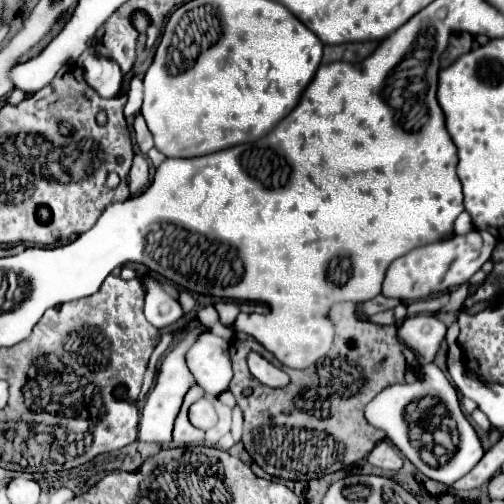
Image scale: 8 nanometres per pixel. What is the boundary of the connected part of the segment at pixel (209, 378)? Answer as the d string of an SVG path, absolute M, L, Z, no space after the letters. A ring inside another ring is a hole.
M202 332L188 350L186 364L204 392L218 396L228 390L232 380L232 364L228 356L228 342L224 338Z

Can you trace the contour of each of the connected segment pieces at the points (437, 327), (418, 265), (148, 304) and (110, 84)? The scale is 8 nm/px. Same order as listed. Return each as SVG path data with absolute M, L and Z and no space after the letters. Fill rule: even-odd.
M428 314L406 318L398 326L398 340L416 352L420 364L428 364L428 354L436 354L446 336L446 326Z
M472 230L462 236L450 236L428 246L418 246L416 250L410 250L408 254L404 254L404 258L396 258L396 262L388 266L382 296L396 298L400 302L412 302L456 288L468 282L472 274L478 272L486 260L490 260L494 246L496 238L486 230Z
M144 277L142 283L146 290L144 296L144 316L146 316L146 320L152 326L162 330L162 328L178 322L184 316L182 306L178 304L178 300L168 296L159 280L156 278L148 280Z
M88 48L76 62L84 70L84 80L102 96L114 98L121 90L123 74L114 60L98 58L98 54Z

